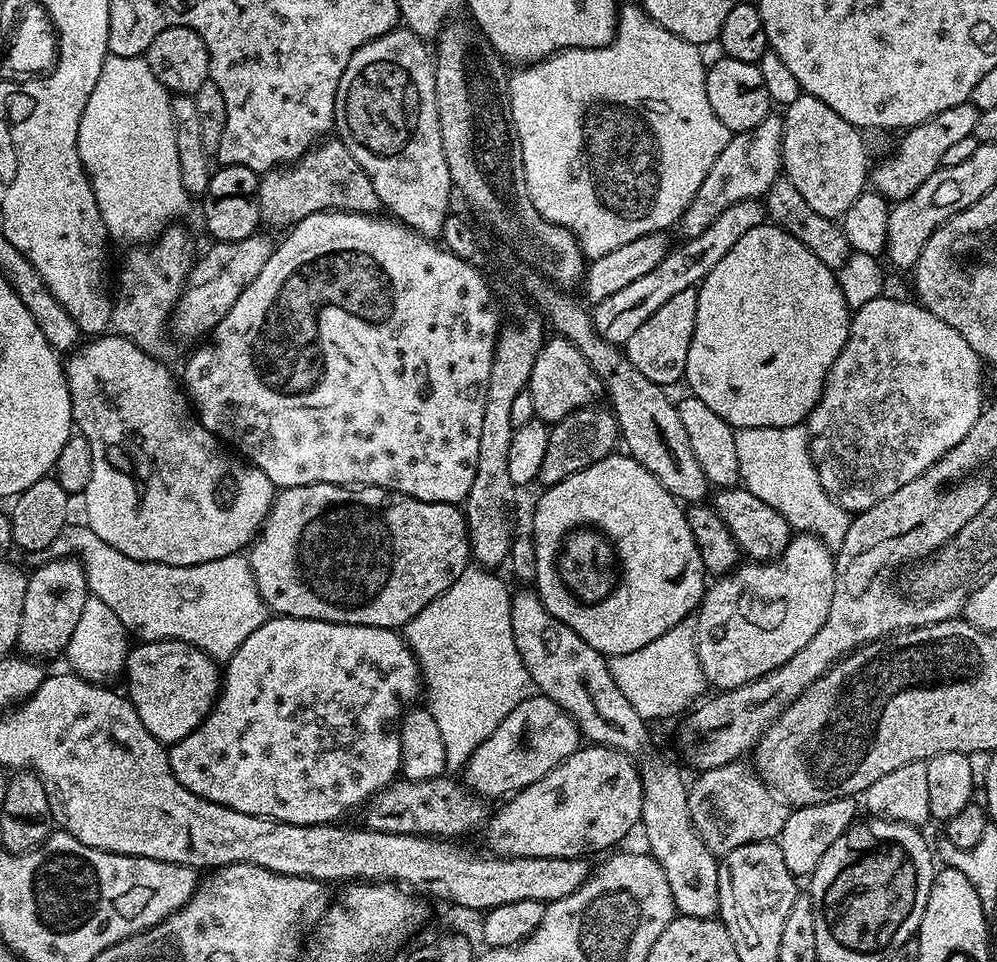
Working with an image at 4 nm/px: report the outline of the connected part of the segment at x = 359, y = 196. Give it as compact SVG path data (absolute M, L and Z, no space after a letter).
M328 138L317 143L295 164L272 168L260 176L258 190L260 203L260 223L266 229L287 230L302 218L319 212L367 212L376 214L382 205L374 182L354 162L354 154L338 138Z

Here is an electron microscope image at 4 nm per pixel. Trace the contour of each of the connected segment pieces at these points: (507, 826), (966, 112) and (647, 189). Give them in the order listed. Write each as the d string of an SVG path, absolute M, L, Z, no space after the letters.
M581 746L577 748L574 754L570 754L570 758L566 758L554 770L550 770L550 774L538 778L538 782L526 786L522 791L512 793L511 796L507 797L507 799L499 805L501 808L498 809L497 812L495 810L488 816L486 827L483 829L483 832L485 831L484 840L488 843L487 851L497 856L517 856L518 858L566 858L567 856L588 858L591 857L591 852L605 851L604 853L607 853L619 845L616 843L618 843L632 827L637 827L637 825L640 824L643 793L642 782L640 781L640 769L637 761L633 759L633 757L626 755L625 752L619 752L616 748Z
M971 101L959 103L958 106L944 110L928 119L925 123L907 129L900 140L900 145L893 150L880 165L873 167L870 172L870 184L885 200L895 202L910 198L930 174L934 174L942 162L942 154L946 154L949 146L954 146L960 139L972 135L980 117L980 109L973 106Z
M636 3L628 4L625 8L623 5L619 9L618 19L616 21L616 37L606 46L602 46L601 48L566 48L563 52L556 52L552 56L545 57L544 60L537 60L535 63L521 67L509 75L508 107L510 109L512 127L516 129L516 137L520 140L522 162L524 163L524 177L526 178L526 190L530 194L530 202L534 204L534 210L538 210L538 214L542 218L546 218L551 224L561 224L567 232L570 232L572 237L580 244L580 248L589 261L596 260L602 254L610 254L610 250L618 250L618 246L626 246L626 242L634 242L636 238L642 238L651 232L663 232L671 229L671 224L673 227L679 221L681 214L690 206L694 194L698 194L698 186L702 186L702 178L706 178L706 173L710 171L710 166L714 166L714 158L718 158L718 154L722 154L722 150L726 150L730 133L726 126L722 126L722 122L718 122L718 114L714 114L714 110L710 106L710 98L706 98L706 60L700 57L700 52L701 49L697 45L686 42L682 38L670 34L670 30L658 26L658 22L654 22L649 18L644 12L643 7L639 3Z

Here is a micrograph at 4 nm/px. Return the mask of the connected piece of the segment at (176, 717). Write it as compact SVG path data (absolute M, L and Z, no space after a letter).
M150 640L137 645L128 653L126 695L132 701L134 710L138 710L142 726L146 726L146 730L150 730L150 734L154 734L154 738L161 744L174 745L186 738L186 734L193 732L212 711L222 687L221 669L211 656L181 640Z

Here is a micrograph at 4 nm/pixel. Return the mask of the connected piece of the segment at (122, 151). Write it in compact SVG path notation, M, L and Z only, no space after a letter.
M109 54L102 62L102 74L98 74L98 83L90 93L90 102L86 102L86 110L82 110L82 122L78 122L78 154L82 158L82 166L86 170L88 180L92 183L94 198L98 202L98 210L102 214L102 222L109 237L113 241L125 240L125 245L139 246L151 242L173 223L172 220L190 200L188 191L182 186L182 170L178 170L178 145L174 143L174 118L172 117L172 96L167 88L154 78L154 70L150 70L144 56L114 56Z

